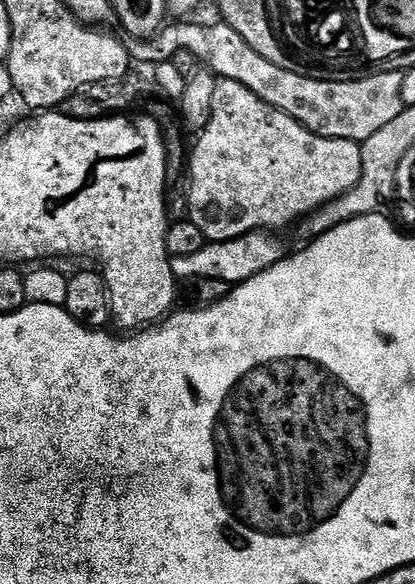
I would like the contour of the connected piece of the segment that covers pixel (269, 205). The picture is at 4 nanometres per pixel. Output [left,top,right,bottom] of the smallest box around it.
[186,79,362,242]

